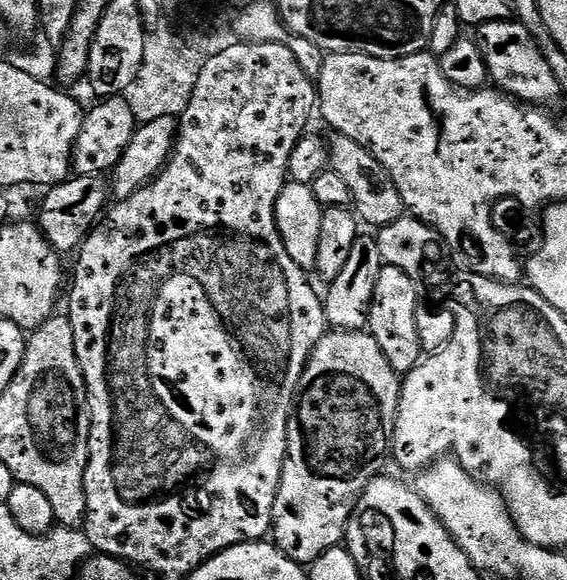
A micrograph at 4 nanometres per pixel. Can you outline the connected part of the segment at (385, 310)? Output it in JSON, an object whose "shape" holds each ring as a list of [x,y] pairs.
{"shape":[[[384,264],[381,276],[377,276],[371,313],[367,316],[366,329],[373,336],[373,340],[377,340],[381,352],[385,352],[385,360],[389,360],[391,367],[400,376],[405,376],[414,370],[425,354],[417,336],[417,308],[421,295],[415,286],[418,286],[416,279],[401,272],[401,268]]]}

